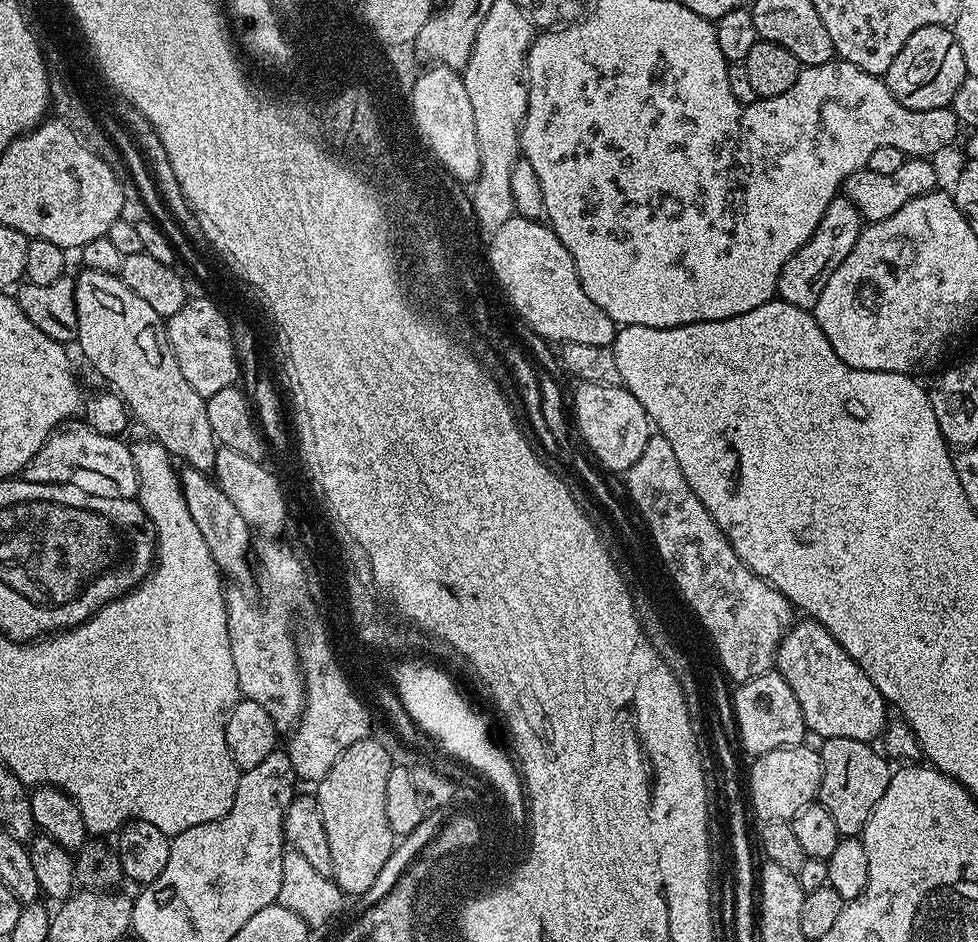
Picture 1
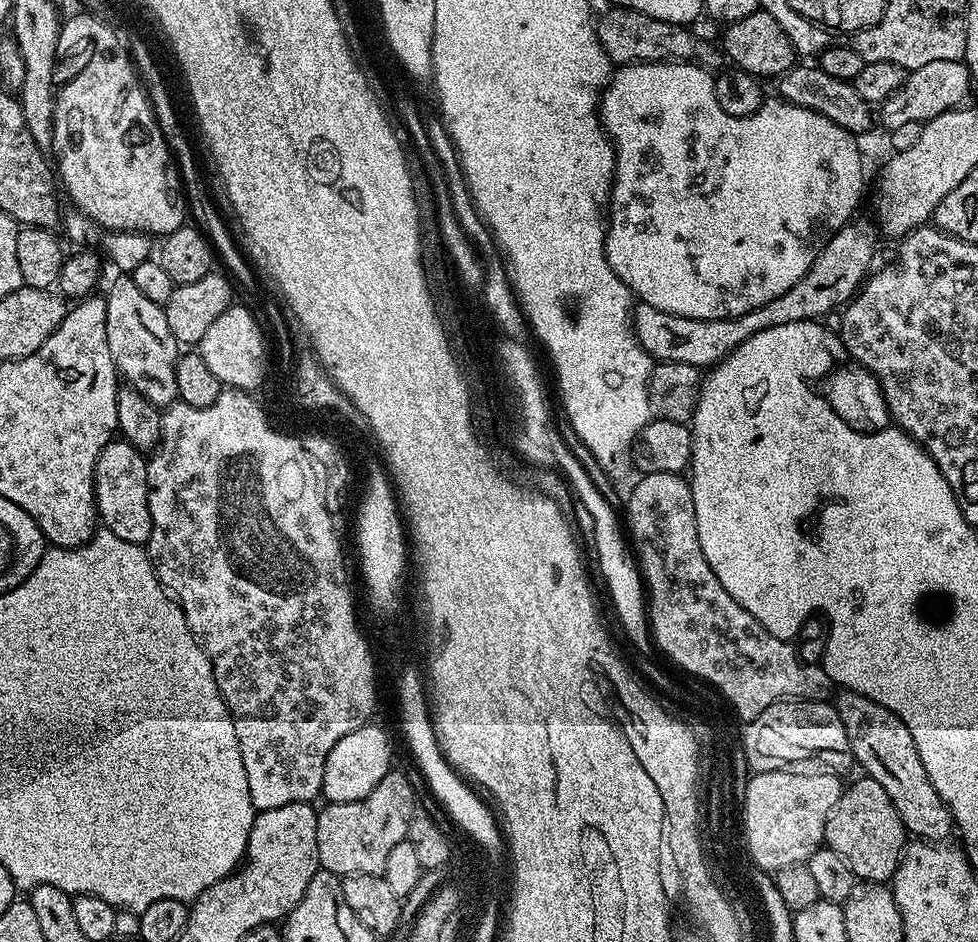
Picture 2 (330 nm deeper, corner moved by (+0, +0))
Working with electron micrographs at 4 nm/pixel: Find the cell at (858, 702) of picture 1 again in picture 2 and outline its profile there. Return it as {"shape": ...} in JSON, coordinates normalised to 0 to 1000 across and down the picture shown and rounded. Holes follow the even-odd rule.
{"shape":[[[863,732],[858,737],[859,740],[854,740],[853,751],[857,762],[861,762],[861,771],[865,771],[872,808],[880,811],[882,818],[910,843],[914,860],[918,860],[925,880],[934,889],[945,894],[968,893],[968,887],[975,883],[973,865],[963,847],[959,847],[959,839],[955,839],[951,826],[947,826],[947,813],[943,813],[943,805],[939,805],[939,792],[930,775],[926,775],[922,765],[906,754],[906,749],[876,735]]]}

